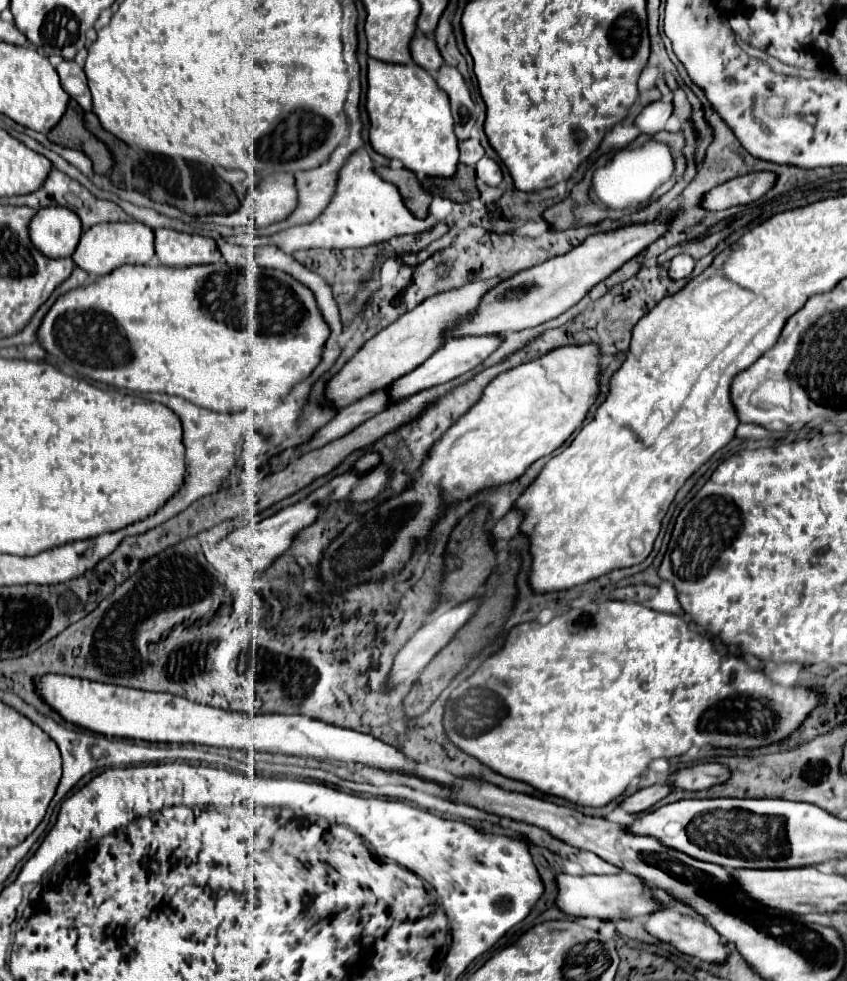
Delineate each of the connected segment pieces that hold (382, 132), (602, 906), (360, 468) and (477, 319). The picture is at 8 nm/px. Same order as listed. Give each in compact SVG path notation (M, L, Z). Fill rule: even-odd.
M369 59L367 111L371 119L369 141L389 159L399 159L405 169L427 177L453 177L459 163L459 141L453 133L453 117L447 95L419 65L393 65Z
M617 873L617 875L583 875L583 877L571 877L571 875L557 875L557 907L575 917L601 917L601 919L639 919L645 921L649 915L679 905L677 899L663 901L657 897L659 889L651 889L641 881L639 877L633 877L633 873Z
M367 453L367 455L363 455L363 457L355 463L355 469L357 469L357 473L365 475L365 473L373 471L377 465L379 465L379 455L377 455L377 453Z
M673 211L659 213L655 219L645 223L635 223L627 227L619 227L615 231L597 233L587 237L581 245L571 249L565 255L553 257L533 269L521 271L509 279L505 279L501 285L493 287L487 295L481 307L477 309L475 317L465 321L465 325L459 325L453 331L453 337L463 335L491 335L491 333L507 333L507 331L521 331L527 327L537 327L545 321L551 321L571 309L585 293L607 279L611 273L615 273L619 267L623 267L629 259L643 253L647 245L655 243L661 233L669 229L669 221L673 221Z

